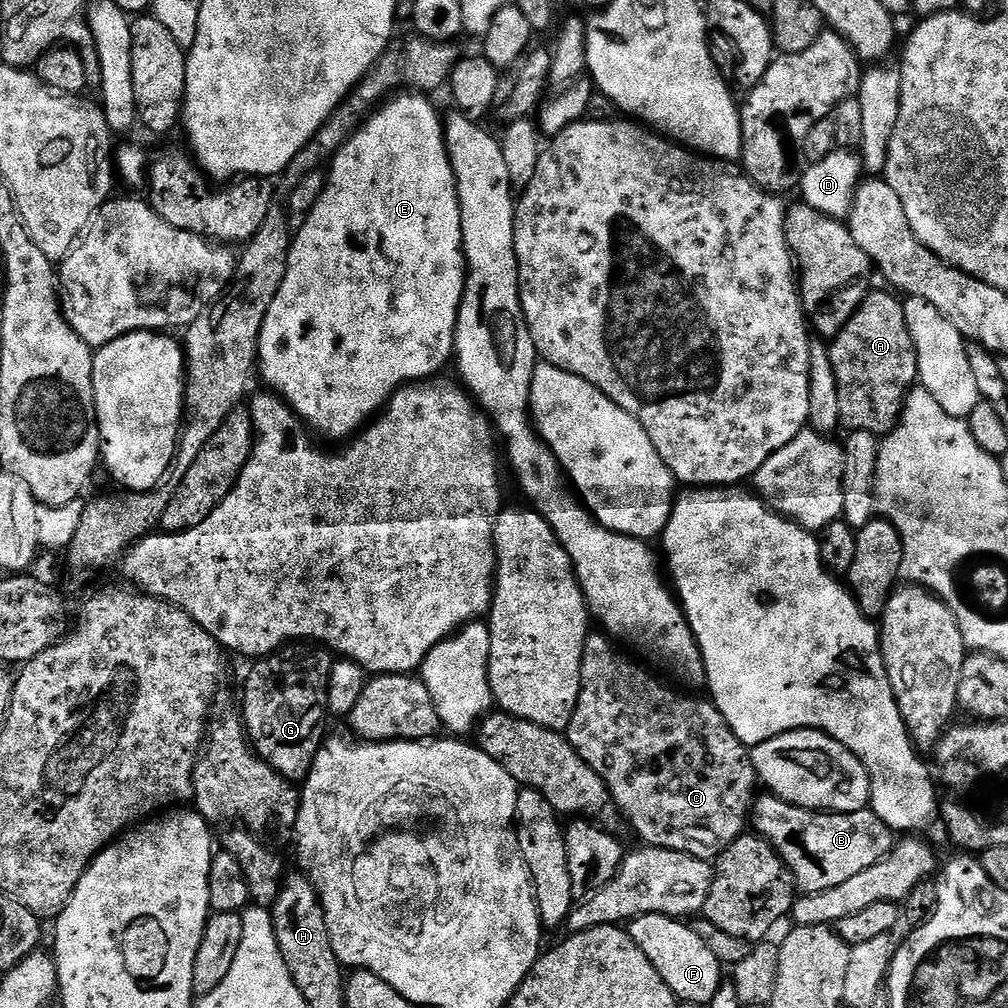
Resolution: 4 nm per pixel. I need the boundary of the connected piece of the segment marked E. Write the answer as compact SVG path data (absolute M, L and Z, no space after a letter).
M397 94L387 101L383 106L376 109L369 118L368 123L352 135L352 139L346 142L346 146L342 146L339 154L330 162L330 167L326 172L326 183L324 185L324 193L322 198L318 198L318 202L314 206L314 210L310 210L307 216L303 217L301 228L295 229L292 245L290 246L290 254L288 255L288 265L286 266L286 278L282 278L282 286L278 286L278 294L274 298L274 302L270 302L270 310L266 314L266 322L262 326L262 334L260 335L260 354L258 357L259 375L264 375L264 380L269 389L275 392L277 396L283 398L285 402L294 409L297 416L304 421L305 425L317 437L325 436L328 440L344 440L355 437L387 405L392 395L409 384L427 381L429 378L435 377L443 370L454 356L456 347L456 323L460 317L460 303L464 297L464 281L466 279L466 265L464 263L464 243L462 242L462 218L460 217L460 203L456 197L456 179L454 178L454 170L452 163L448 157L448 151L444 145L444 121L441 113L436 113L436 108L431 104L429 97L424 94Z

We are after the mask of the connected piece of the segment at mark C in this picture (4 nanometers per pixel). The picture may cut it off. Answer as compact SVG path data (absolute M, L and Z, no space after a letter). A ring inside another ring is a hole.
M593 631L584 643L582 650L582 670L580 671L580 693L574 710L573 718L567 728L568 741L578 750L578 754L589 766L603 778L608 787L608 793L612 795L612 801L620 810L621 817L630 827L636 831L636 836L649 848L665 848L682 854L690 854L699 860L715 861L717 856L730 846L739 836L745 835L746 825L750 820L750 813L754 803L754 797L758 792L758 777L756 767L752 764L752 754L749 745L742 743L730 730L726 718L722 718L720 711L716 709L711 699L695 700L692 696L683 696L664 684L659 684L644 668L639 668L632 660L627 660L622 653L616 652L617 645L603 631Z

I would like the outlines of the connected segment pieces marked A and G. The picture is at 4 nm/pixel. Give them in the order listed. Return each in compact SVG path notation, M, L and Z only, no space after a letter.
M869 291L850 322L842 326L837 336L831 337L828 349L834 378L838 378L841 425L853 432L866 430L877 438L895 433L900 413L904 411L904 399L917 387L920 374L918 354L914 338L910 338L910 326L906 326L901 297L888 292Z
M292 642L272 652L269 656L261 656L248 672L244 680L244 708L242 719L244 731L248 734L248 742L256 755L289 782L303 782L308 779L314 766L314 758L320 745L326 739L324 719L329 719L328 687L330 686L330 670L334 656L323 646L313 646L308 642Z

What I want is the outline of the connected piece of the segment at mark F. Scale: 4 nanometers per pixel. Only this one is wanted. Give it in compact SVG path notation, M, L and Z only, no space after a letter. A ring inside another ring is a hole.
M646 914L637 916L635 920L627 925L626 931L630 938L650 958L654 970L662 974L662 982L670 986L670 990L676 995L677 1001L685 1005L690 1002L698 1002L707 1006L718 994L721 984L725 983L725 969L714 958L710 946L698 938L695 927L691 923L675 916L663 916L662 914Z

